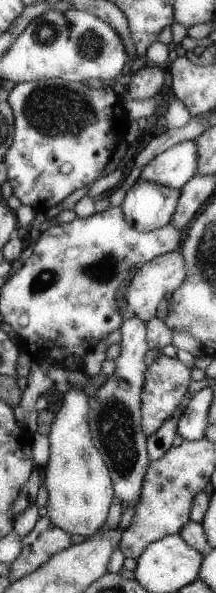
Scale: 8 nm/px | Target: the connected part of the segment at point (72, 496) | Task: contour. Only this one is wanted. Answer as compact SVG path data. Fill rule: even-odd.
M73 389L65 394L62 408L55 415L50 434L48 434L50 457L44 482L49 497L46 505L49 520L57 528L68 532L70 535L92 537L106 522L111 505L115 500L115 493L108 466L93 444L91 429L87 420L88 412L89 400L82 389Z

